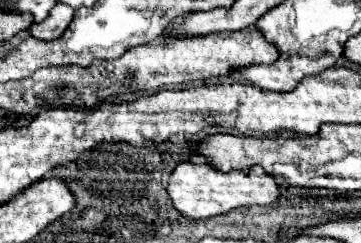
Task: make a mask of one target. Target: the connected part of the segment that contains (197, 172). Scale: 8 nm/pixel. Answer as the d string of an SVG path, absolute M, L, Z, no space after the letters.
M181 162L169 176L167 194L173 200L175 210L191 220L203 220L211 216L225 214L233 208L253 206L253 204L273 204L279 198L279 188L275 180L261 170L261 166L251 166L249 172L219 172L205 164L187 164Z

